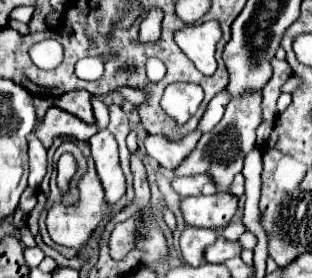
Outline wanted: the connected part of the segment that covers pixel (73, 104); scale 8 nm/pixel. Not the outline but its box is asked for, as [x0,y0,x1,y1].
[53,92,95,126]

